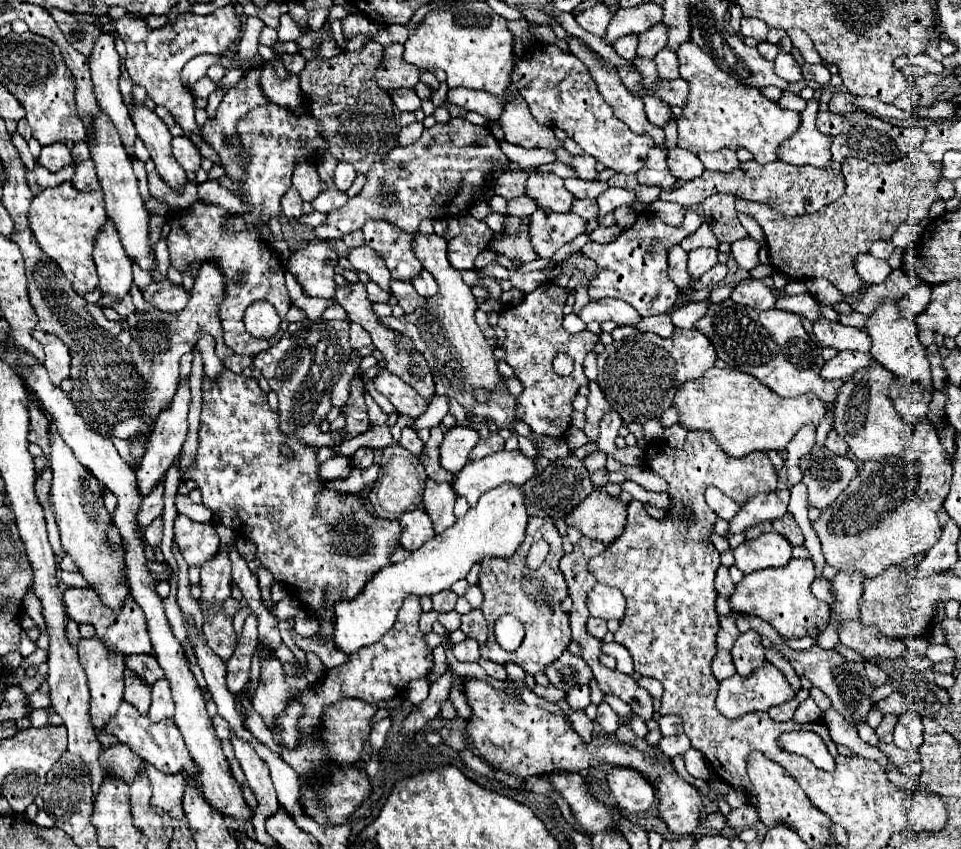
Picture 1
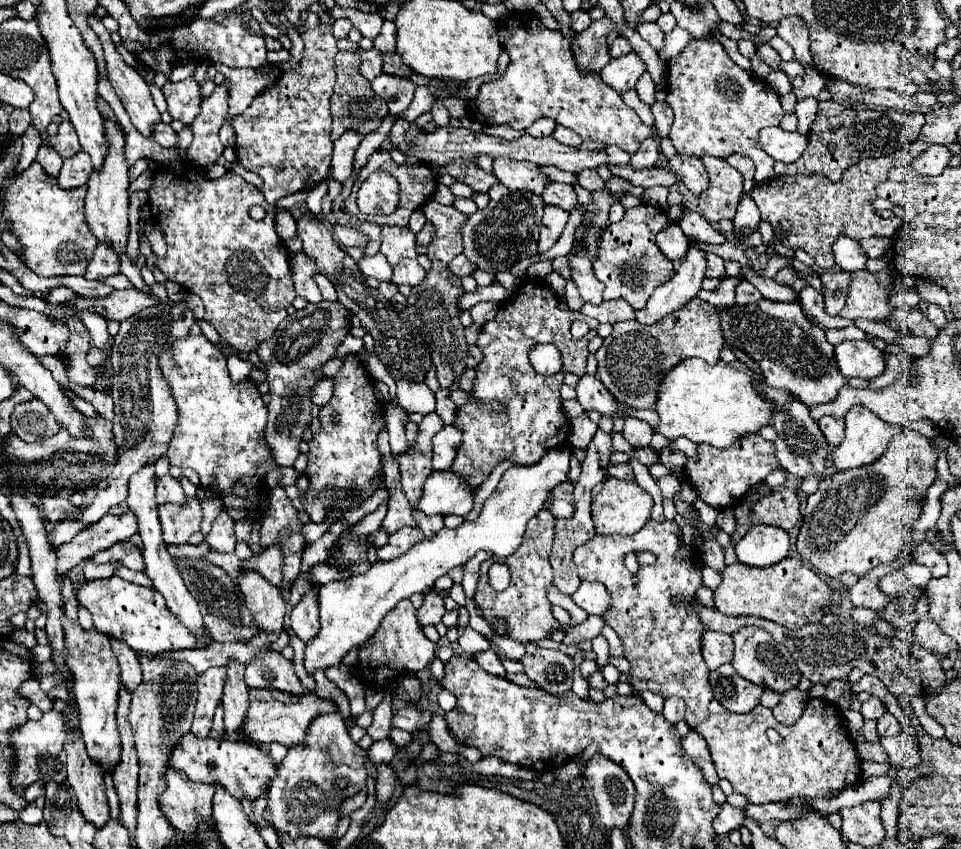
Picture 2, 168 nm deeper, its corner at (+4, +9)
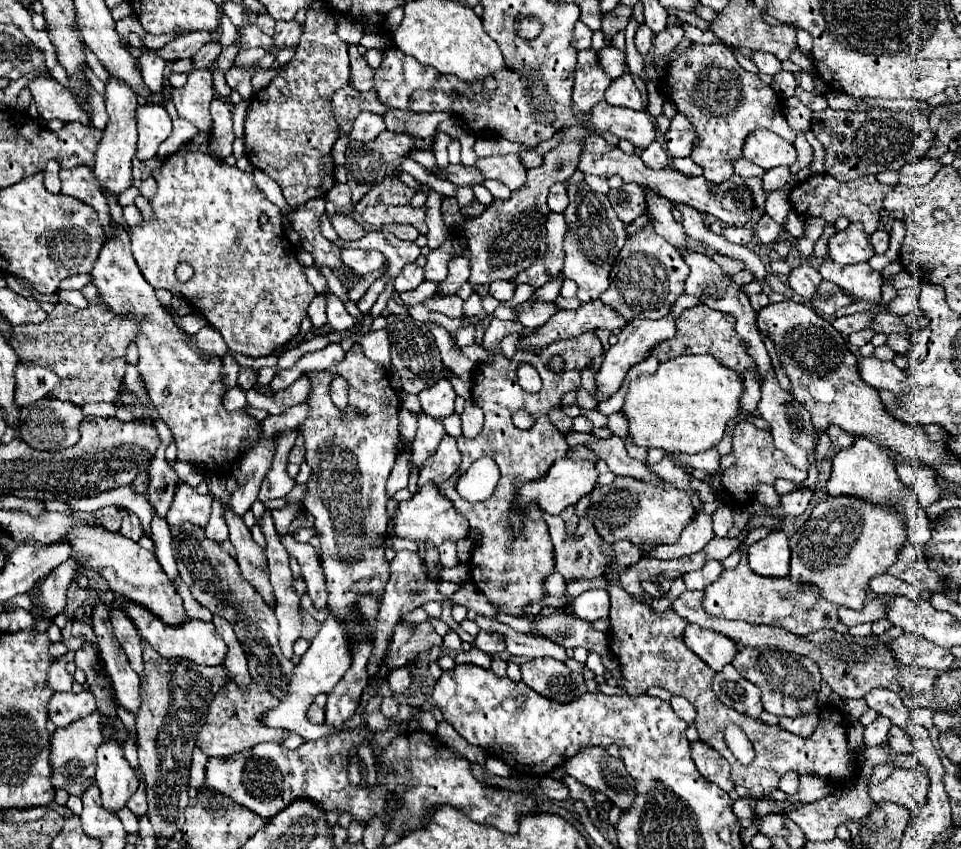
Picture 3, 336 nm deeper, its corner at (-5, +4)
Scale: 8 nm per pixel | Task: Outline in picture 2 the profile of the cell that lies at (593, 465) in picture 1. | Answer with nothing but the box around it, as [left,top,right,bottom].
[569,417,597,449]

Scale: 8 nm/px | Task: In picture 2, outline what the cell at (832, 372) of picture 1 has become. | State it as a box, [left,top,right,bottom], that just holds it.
[835,341,885,379]

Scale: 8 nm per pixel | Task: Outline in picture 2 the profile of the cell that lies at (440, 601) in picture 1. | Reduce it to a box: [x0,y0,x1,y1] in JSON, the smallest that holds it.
[417,587,445,625]

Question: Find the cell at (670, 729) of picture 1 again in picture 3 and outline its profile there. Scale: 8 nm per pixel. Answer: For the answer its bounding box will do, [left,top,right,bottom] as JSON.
[670,696,696,724]

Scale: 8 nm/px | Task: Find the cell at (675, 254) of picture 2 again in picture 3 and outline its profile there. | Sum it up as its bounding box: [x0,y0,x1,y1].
[644,190,688,250]

